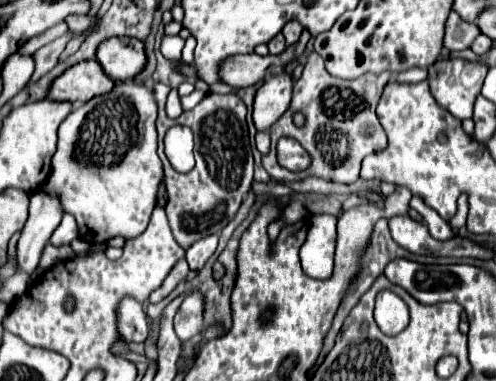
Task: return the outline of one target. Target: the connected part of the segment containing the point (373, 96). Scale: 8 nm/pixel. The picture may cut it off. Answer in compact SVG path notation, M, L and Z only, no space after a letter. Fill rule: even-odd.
M312 52L306 60L302 76L294 84L292 104L288 112L280 116L278 122L270 126L270 138L272 146L266 156L262 156L262 166L274 180L282 182L298 182L306 176L320 176L324 180L334 180L342 184L356 182L360 178L360 162L364 156L372 152L382 152L386 148L386 132L378 122L376 116L376 104L380 100L382 88L392 78L390 72L382 74L366 74L354 80L342 80L334 78L326 72L322 56ZM292 112L302 112L306 116L306 126L296 128L292 124ZM290 136L298 140L308 154L312 156L312 166L304 172L290 172L282 168L274 156L274 146L278 138Z

